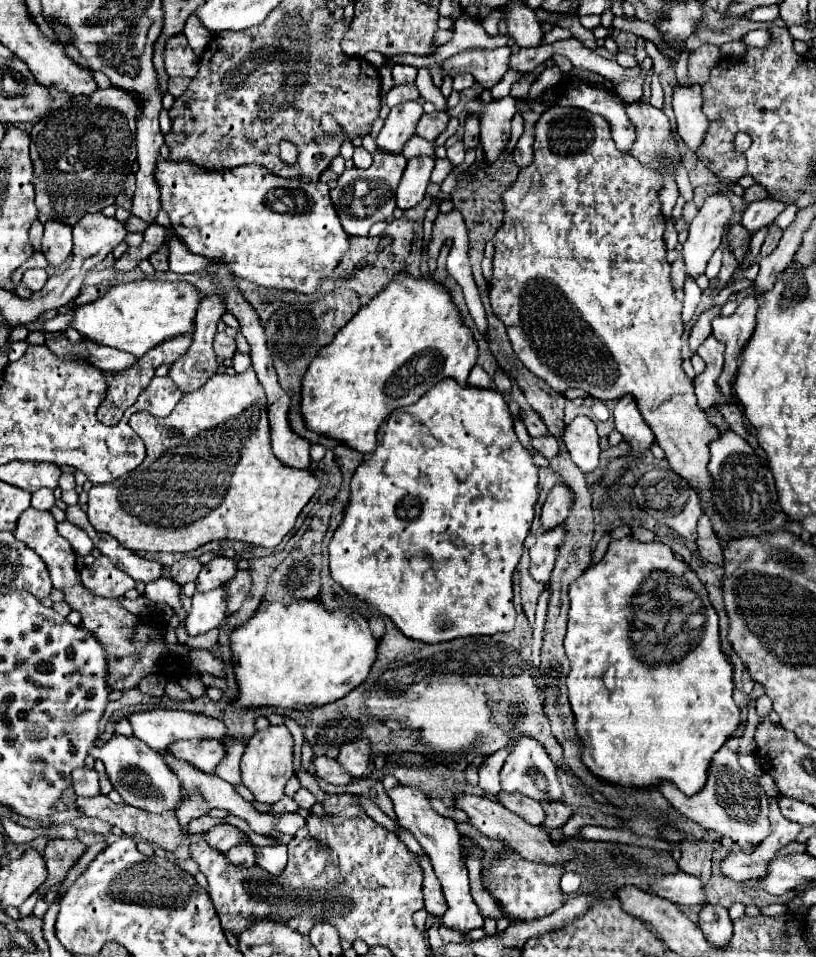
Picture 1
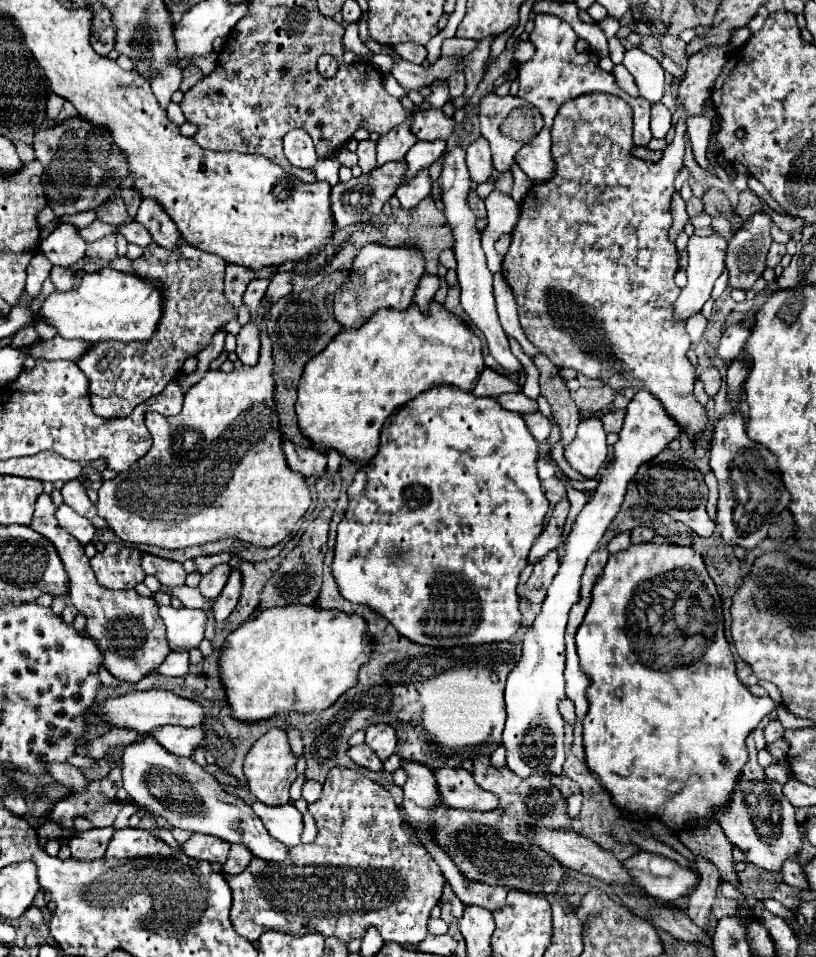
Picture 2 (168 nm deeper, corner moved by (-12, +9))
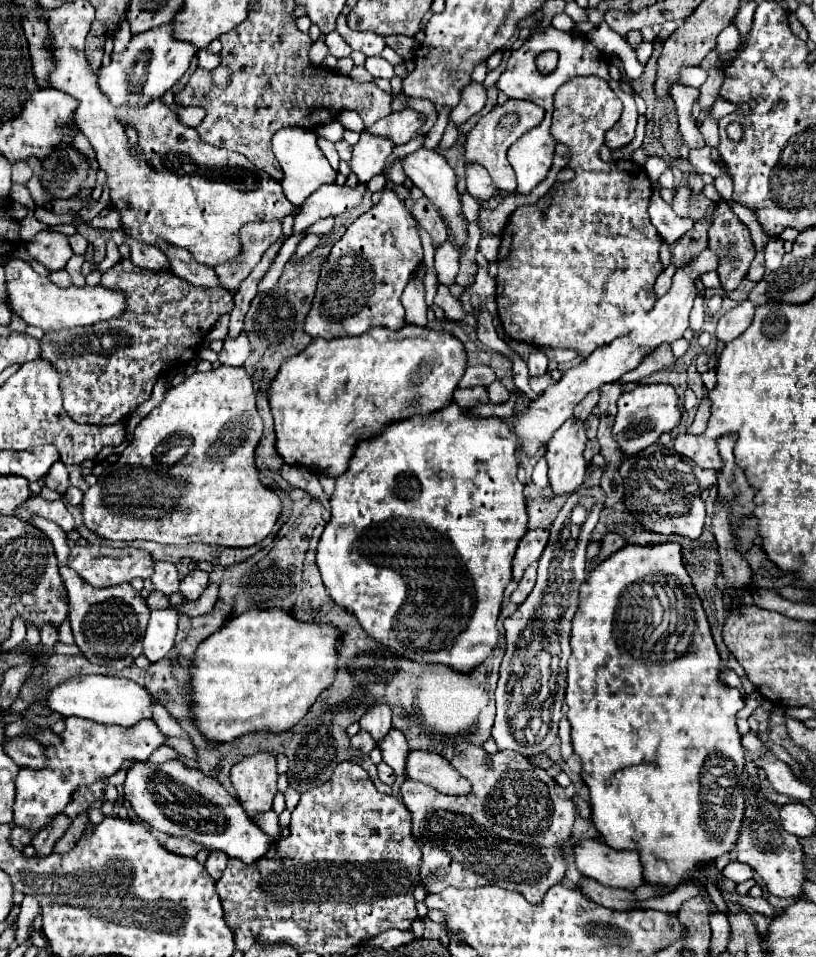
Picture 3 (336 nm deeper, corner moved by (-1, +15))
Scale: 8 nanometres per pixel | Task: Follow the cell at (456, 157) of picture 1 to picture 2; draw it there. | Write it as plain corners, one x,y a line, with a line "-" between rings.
454,147
442,165
442,175
438,179
440,189
442,189
442,201
446,205
446,219
448,225
454,231
454,255
458,261
458,281
462,287
462,307
464,311
470,315
470,319
476,323
476,327
484,333
488,347
490,347
490,355
508,371
508,373
520,373
522,371
522,363
512,355
506,333
498,321
498,313
496,313
496,305
494,305
494,295
492,295
492,273
486,267
486,257
484,251
480,247
480,233
476,229
476,217
474,213
468,209
466,205
466,195
470,191
470,175
468,175
468,167
466,167
466,151
462,147

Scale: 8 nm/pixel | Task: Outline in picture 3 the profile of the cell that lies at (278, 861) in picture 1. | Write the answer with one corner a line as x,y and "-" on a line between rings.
165,761
163,765
135,763
123,785
125,799
137,817
157,831
185,837
203,845
207,851
221,851
247,865
261,859
271,845
271,839
245,815
239,801
219,781
203,775
199,769
189,769
181,761

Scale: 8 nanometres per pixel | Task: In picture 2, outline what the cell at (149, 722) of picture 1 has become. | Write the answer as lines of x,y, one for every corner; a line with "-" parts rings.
142,691
142,693
128,693
124,697
114,697
108,699
106,703
98,705
96,709
98,715
104,715
108,723
112,723
114,727
132,727
138,733
152,733
156,727
164,727
164,725
180,725
180,727
194,727
194,725
202,725
204,723
204,707
200,707
198,703
192,703
190,699
178,697
170,691

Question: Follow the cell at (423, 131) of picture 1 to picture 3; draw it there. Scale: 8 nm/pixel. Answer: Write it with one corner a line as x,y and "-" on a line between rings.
403,109
397,113
391,113
389,117
383,117
381,121
373,123
371,127
365,127
367,133
373,133
377,137
385,137
393,141
393,145
403,145
411,141
417,133
417,129
423,125
419,119
419,113
413,109

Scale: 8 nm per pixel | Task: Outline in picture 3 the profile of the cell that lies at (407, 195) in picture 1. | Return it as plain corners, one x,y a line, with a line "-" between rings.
383,191
381,201
347,227
347,231
333,245
327,261
323,263
313,305
305,319
305,333
309,333
309,337
313,339
317,337
335,339
335,337
355,337
371,327
387,327
391,331
401,329
401,325
405,323
401,293
419,265
421,265
421,241
411,209
393,191

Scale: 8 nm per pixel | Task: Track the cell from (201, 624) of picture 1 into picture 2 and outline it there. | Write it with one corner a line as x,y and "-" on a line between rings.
160,607
160,617
166,625
166,635
172,651
190,651
200,645
206,631
206,609
174,609

